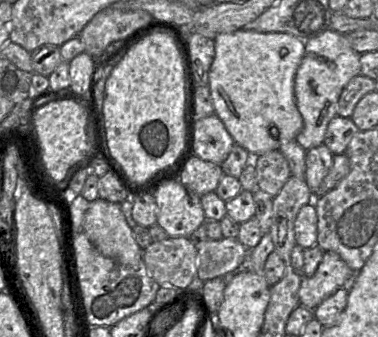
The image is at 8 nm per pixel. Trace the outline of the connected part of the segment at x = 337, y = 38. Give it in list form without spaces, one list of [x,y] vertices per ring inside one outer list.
[[[328,28],[305,41],[305,54],[295,75],[294,95],[303,118],[303,129],[296,141],[306,152],[323,144],[327,126],[337,116],[338,99],[342,90],[360,71],[360,54],[351,48],[347,33]]]

